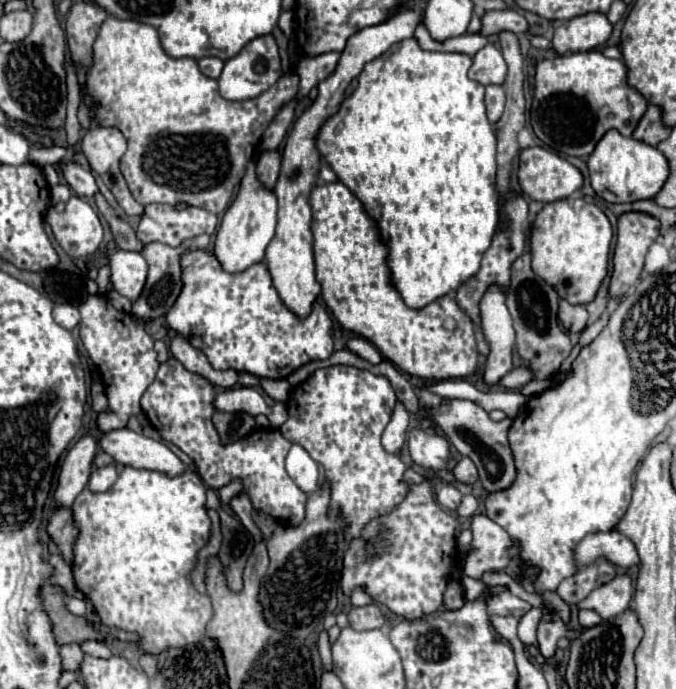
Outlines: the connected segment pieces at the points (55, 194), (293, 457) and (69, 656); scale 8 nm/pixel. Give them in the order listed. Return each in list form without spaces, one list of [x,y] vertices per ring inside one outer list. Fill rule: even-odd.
[[[58,184],[50,190],[50,206],[58,204],[58,202],[66,202],[70,198],[70,188],[64,184]]]
[[[292,446],[286,458],[286,472],[296,482],[296,486],[310,494],[318,488],[318,464],[308,456],[302,446]]]
[[[64,644],[60,654],[62,654],[64,670],[78,670],[80,668],[80,662],[84,658],[84,652],[82,652],[80,644]]]

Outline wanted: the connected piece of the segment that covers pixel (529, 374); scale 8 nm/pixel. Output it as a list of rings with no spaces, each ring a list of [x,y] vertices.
[[[520,366],[520,368],[510,370],[510,372],[500,380],[500,386],[520,390],[520,388],[522,388],[522,386],[526,386],[532,378],[534,378],[534,372],[532,372],[528,366]]]

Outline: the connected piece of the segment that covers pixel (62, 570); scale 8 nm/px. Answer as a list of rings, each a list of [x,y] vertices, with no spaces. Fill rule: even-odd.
[[[54,554],[48,558],[50,564],[54,566],[54,576],[52,576],[52,582],[54,584],[60,584],[66,594],[70,596],[78,596],[78,588],[74,586],[74,576],[72,576],[72,566],[64,562],[64,558],[60,554]]]

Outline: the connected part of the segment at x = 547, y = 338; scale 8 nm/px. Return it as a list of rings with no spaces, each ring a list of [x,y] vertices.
[[[524,252],[512,264],[512,282],[506,296],[506,306],[514,320],[516,330],[516,350],[522,360],[536,370],[536,378],[554,376],[562,364],[562,360],[572,352],[572,342],[568,332],[558,324],[558,294],[552,286],[548,286],[540,276],[536,276],[530,268],[530,254]]]

